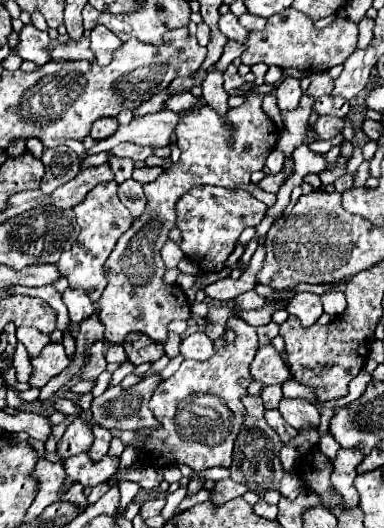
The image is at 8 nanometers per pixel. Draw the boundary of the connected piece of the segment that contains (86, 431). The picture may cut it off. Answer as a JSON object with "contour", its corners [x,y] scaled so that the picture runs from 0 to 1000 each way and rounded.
{"contour":[[[206,788],[201,795],[190,795],[190,799],[174,807],[164,830],[154,833],[148,852],[154,852],[154,864],[180,867],[180,864],[190,864],[190,860],[227,856],[227,852],[237,848],[237,841],[242,841],[242,818],[237,818],[232,803]]]}

